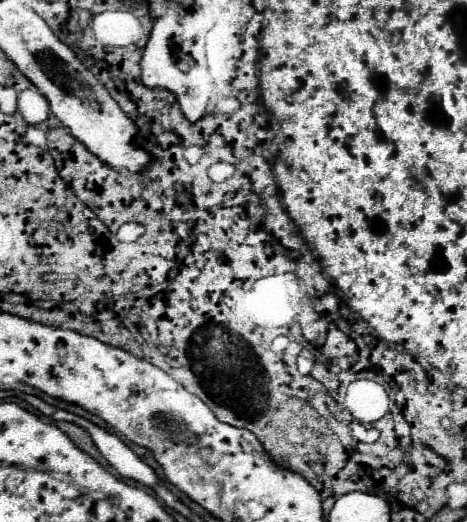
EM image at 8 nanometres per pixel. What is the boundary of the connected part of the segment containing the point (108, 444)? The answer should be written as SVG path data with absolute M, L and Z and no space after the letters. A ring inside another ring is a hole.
M56 409L56 413L54 413L52 417L54 417L56 421L72 421L72 423L84 427L84 429L90 433L90 437L94 439L98 451L106 457L106 461L108 461L122 477L140 481L140 483L144 483L144 485L148 485L148 487L152 487L152 485L158 483L156 471L154 471L150 465L146 465L118 435L108 433L106 429L96 427L96 425L90 423L88 419L78 417L78 415L74 415L74 413L68 413L68 411L64 411L64 409Z

